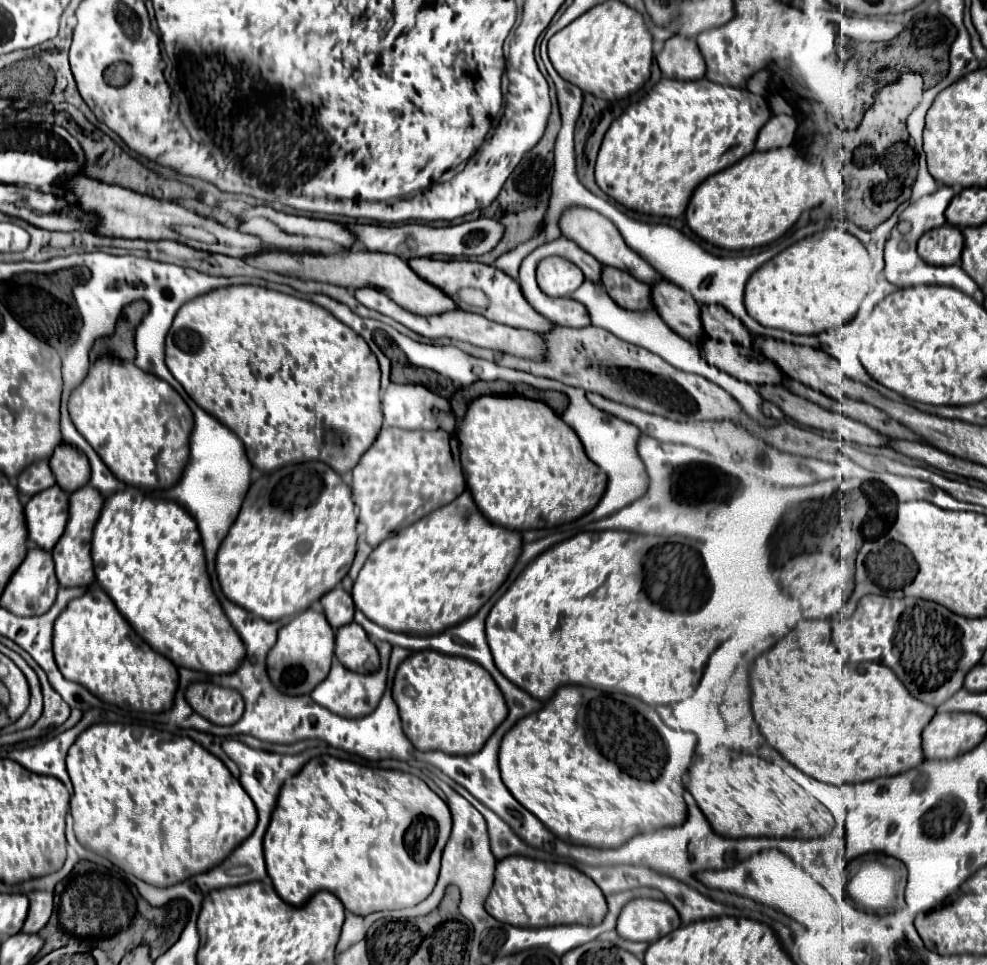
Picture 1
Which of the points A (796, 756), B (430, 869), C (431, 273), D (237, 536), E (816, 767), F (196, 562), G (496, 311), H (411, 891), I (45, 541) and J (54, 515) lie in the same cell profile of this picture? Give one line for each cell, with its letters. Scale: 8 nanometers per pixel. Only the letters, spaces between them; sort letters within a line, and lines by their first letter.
A E
B H
C G
D
F
I J

